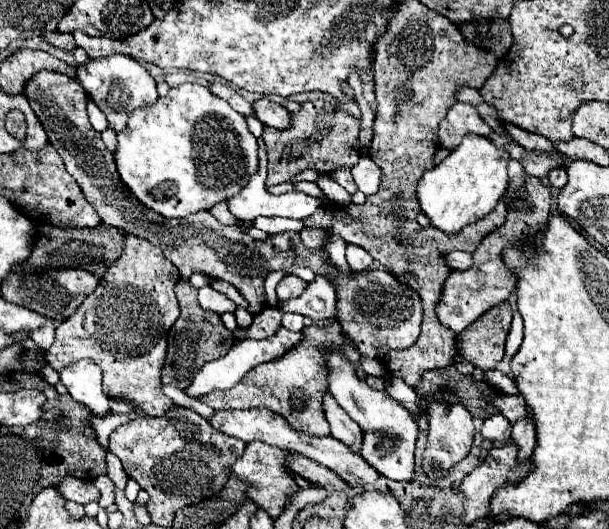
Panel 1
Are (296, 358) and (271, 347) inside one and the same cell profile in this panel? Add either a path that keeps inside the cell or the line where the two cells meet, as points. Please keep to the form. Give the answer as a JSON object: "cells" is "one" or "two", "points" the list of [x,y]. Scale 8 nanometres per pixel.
{"cells":"two","points":[[208,395],[211,391],[231,389],[253,367],[261,363],[270,363],[286,355],[292,348],[295,348],[306,339],[302,332]]}

